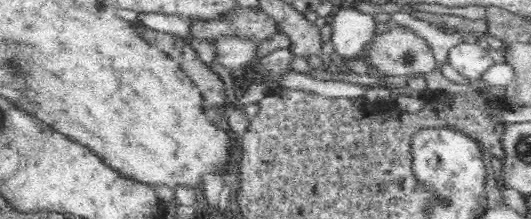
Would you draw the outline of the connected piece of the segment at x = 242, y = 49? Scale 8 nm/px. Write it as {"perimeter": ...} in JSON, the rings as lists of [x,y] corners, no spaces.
{"perimeter":[[[222,37],[216,45],[216,65],[226,70],[244,68],[256,58],[256,50],[257,46],[238,40],[237,37]]]}

